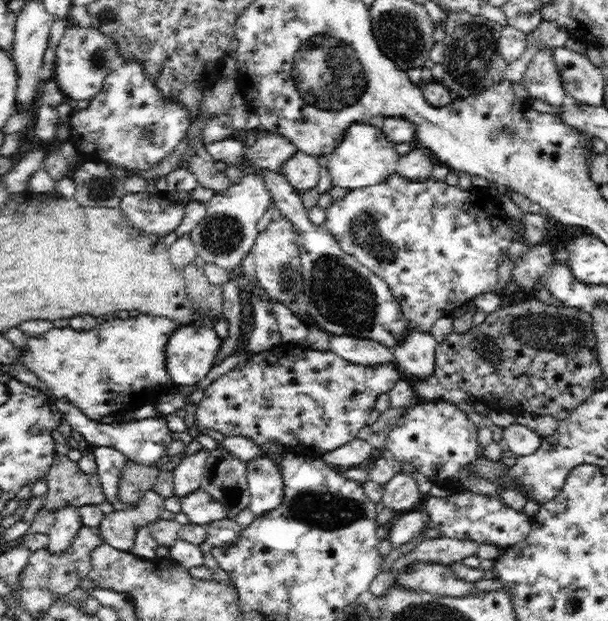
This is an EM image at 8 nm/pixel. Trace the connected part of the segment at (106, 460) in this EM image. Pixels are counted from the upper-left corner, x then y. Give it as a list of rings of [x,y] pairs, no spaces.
[[[107,446],[93,447],[92,454],[96,461],[95,474],[103,487],[105,500],[112,504],[114,511],[126,510],[130,505],[119,499],[119,483],[129,458],[120,450]]]

